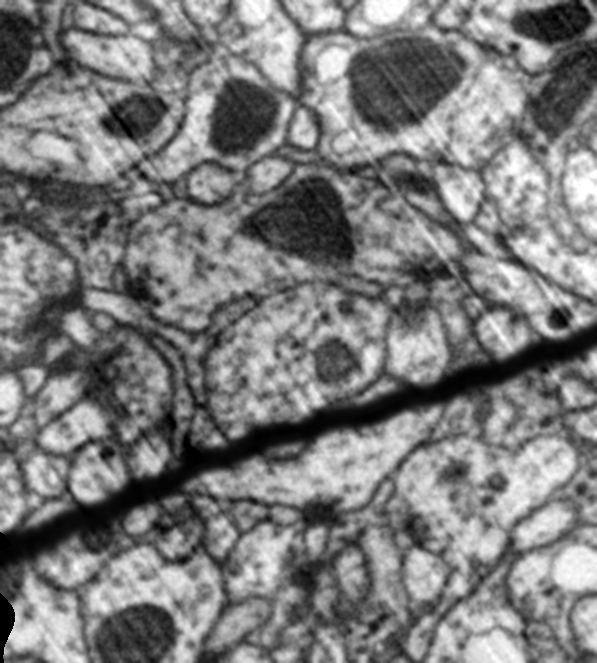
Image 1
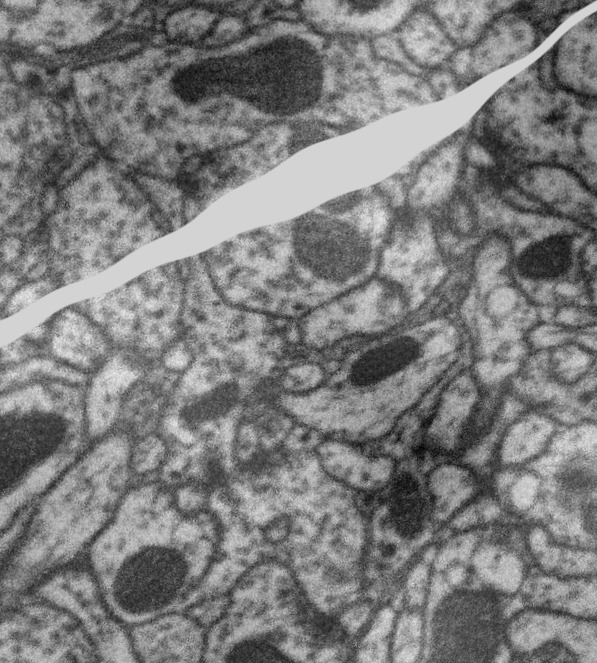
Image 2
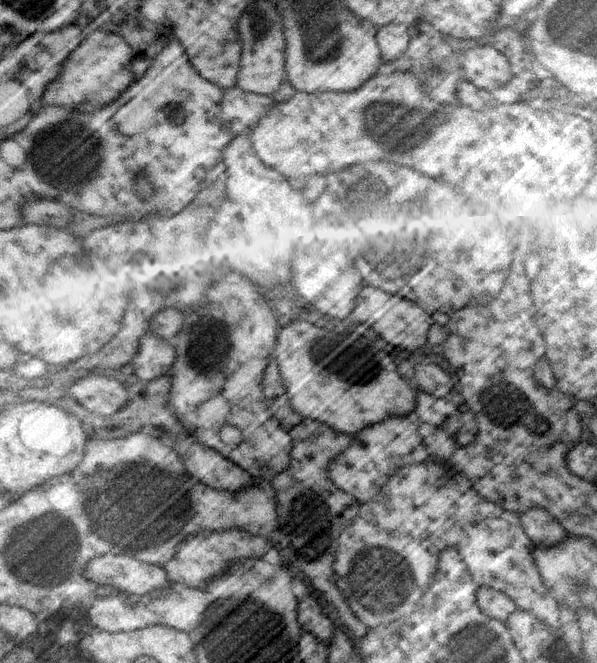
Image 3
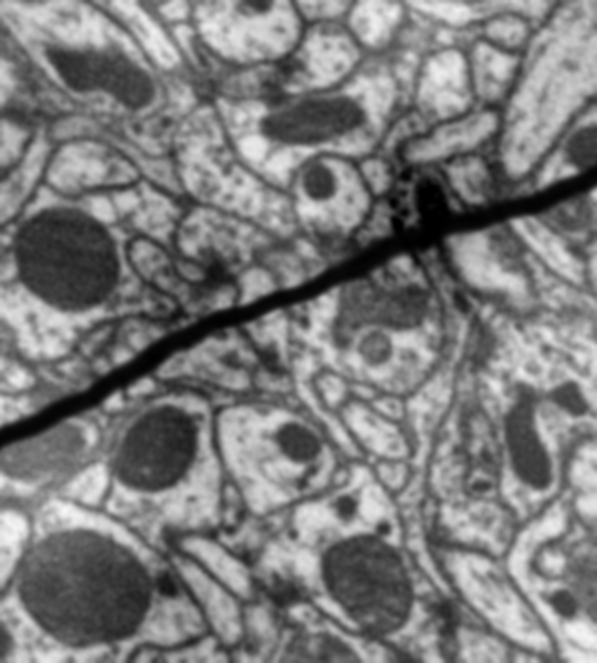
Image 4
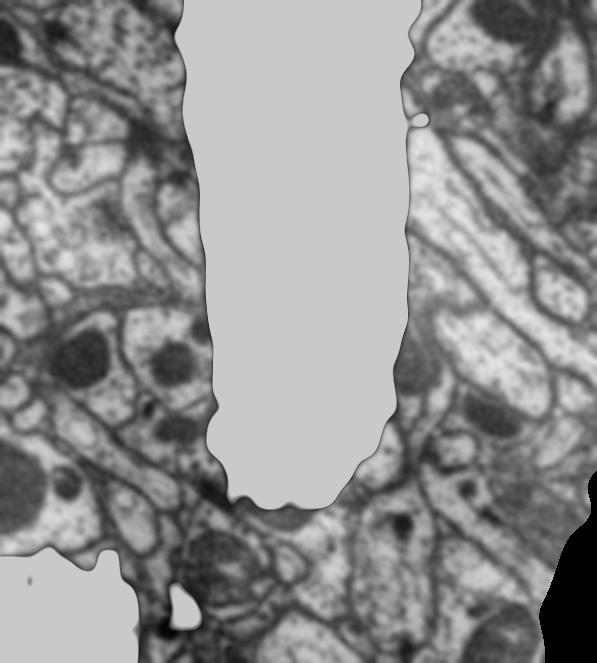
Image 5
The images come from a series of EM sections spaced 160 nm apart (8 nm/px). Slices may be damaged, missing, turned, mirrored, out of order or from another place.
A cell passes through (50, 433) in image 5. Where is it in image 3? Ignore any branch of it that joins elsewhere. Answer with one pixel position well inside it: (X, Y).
(221, 352)

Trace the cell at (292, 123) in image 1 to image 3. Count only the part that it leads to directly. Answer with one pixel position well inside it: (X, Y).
(394, 38)

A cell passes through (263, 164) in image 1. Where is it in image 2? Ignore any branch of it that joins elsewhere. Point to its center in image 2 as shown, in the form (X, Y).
(231, 27)

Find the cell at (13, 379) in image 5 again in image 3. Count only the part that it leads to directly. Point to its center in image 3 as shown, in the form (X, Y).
(101, 395)

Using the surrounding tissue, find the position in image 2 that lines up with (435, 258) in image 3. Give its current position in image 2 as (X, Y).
(293, 260)

